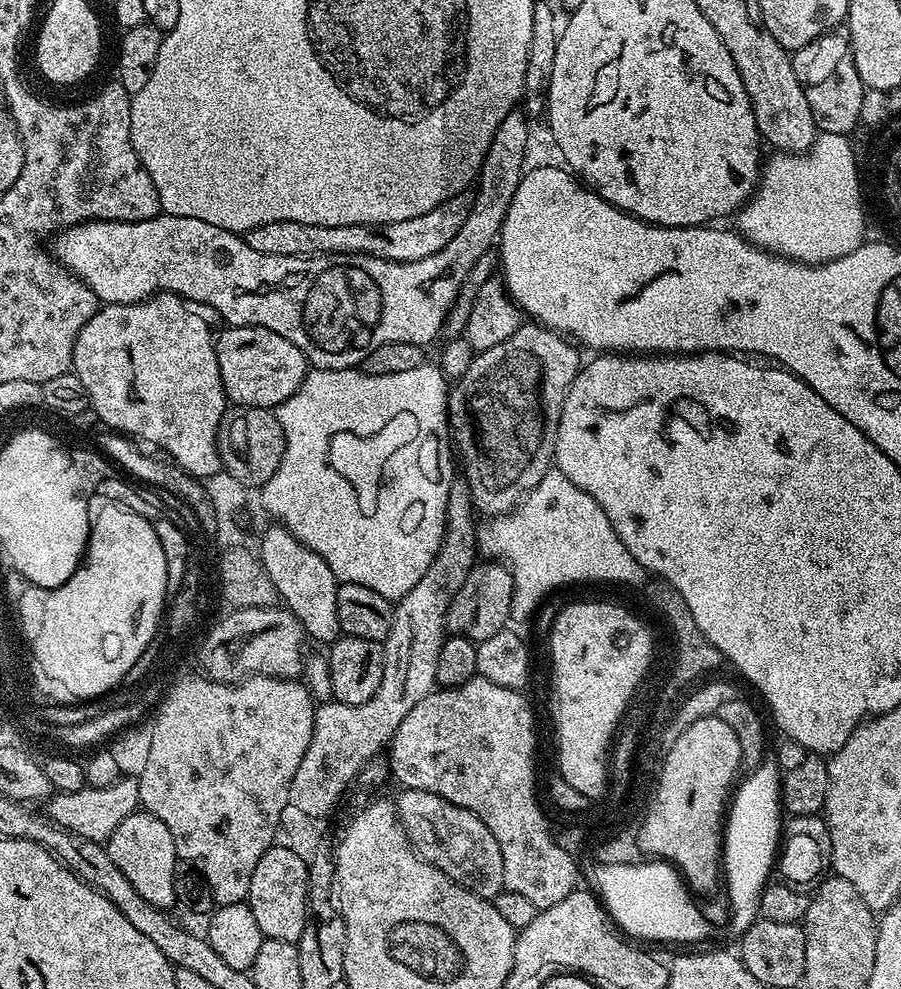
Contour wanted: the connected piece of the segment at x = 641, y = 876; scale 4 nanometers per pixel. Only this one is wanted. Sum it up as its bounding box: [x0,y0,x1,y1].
[592,861,712,944]

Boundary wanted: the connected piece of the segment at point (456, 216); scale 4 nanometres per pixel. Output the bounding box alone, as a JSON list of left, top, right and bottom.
[246,190,473,262]

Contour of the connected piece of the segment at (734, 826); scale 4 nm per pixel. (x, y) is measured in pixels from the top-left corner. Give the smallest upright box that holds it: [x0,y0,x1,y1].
[722,753,782,938]

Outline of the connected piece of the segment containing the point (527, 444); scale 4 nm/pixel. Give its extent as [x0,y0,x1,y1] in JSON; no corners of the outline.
[448,322,582,517]

